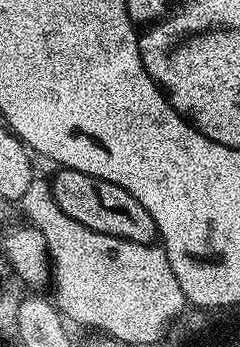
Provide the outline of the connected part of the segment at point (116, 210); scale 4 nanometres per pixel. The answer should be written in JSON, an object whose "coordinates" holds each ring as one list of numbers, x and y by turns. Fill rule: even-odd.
{"coordinates":[[61,168,56,178,51,178,52,198,58,207,74,223,82,223,82,227,90,227,90,231,98,231,102,235,121,237,134,245,151,245,157,240,156,224,150,219,150,211,130,195,130,191,122,191,118,183,106,183,106,179,98,179,94,175,86,175,82,171]]}

